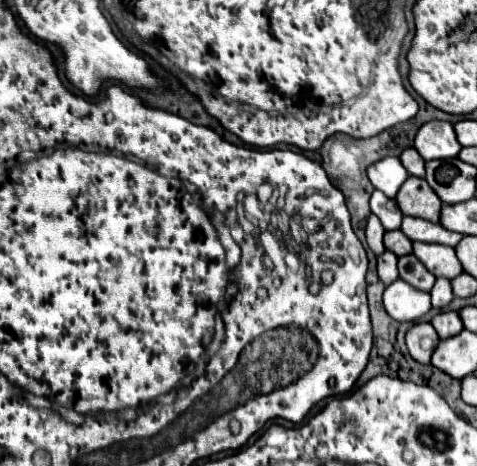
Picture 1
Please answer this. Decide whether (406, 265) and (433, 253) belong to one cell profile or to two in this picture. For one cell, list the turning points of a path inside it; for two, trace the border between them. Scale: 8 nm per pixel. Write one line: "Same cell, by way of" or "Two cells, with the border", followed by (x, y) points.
Two cells, with the border (412, 253), (424, 264), (426, 270), (431, 272), (437, 279)

